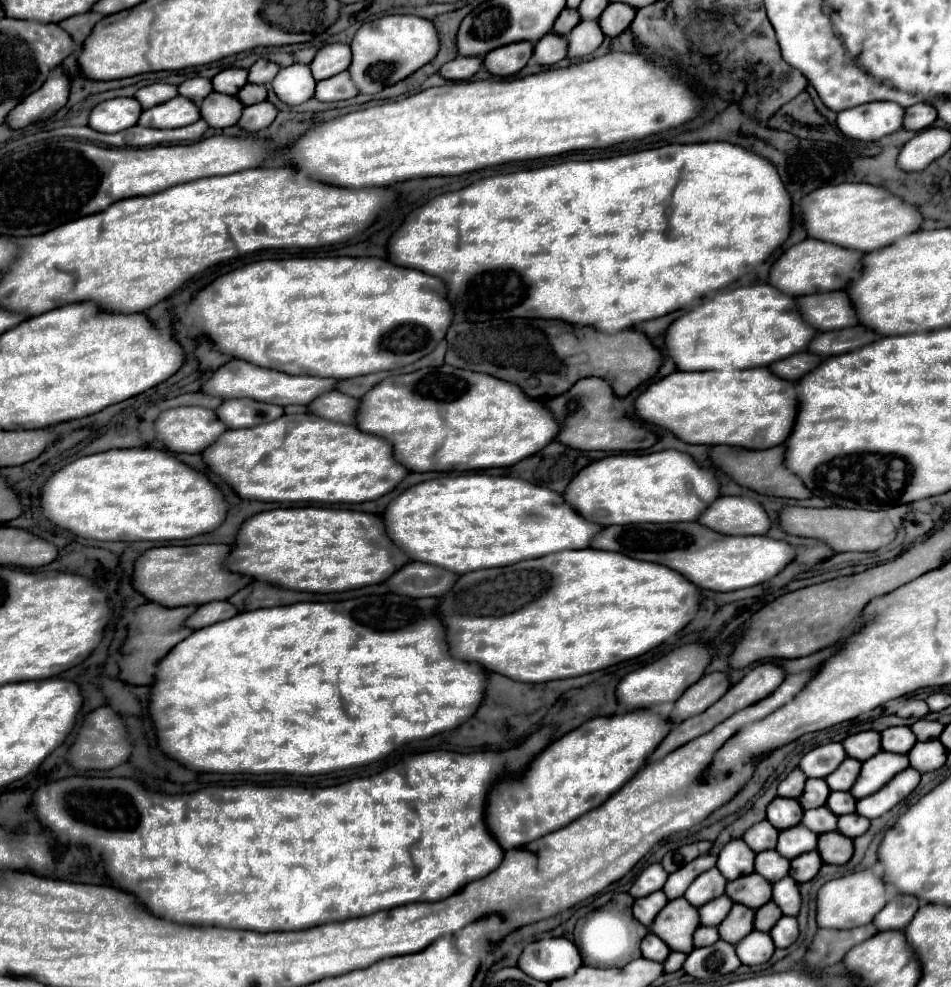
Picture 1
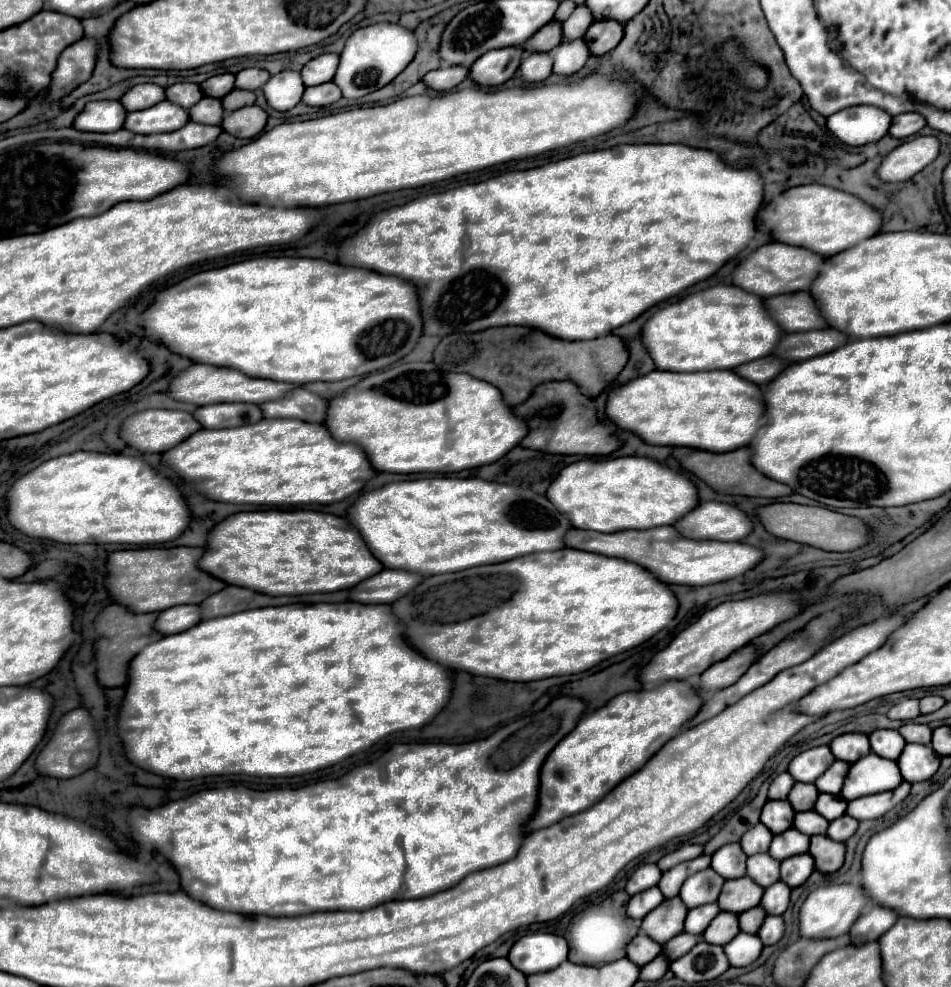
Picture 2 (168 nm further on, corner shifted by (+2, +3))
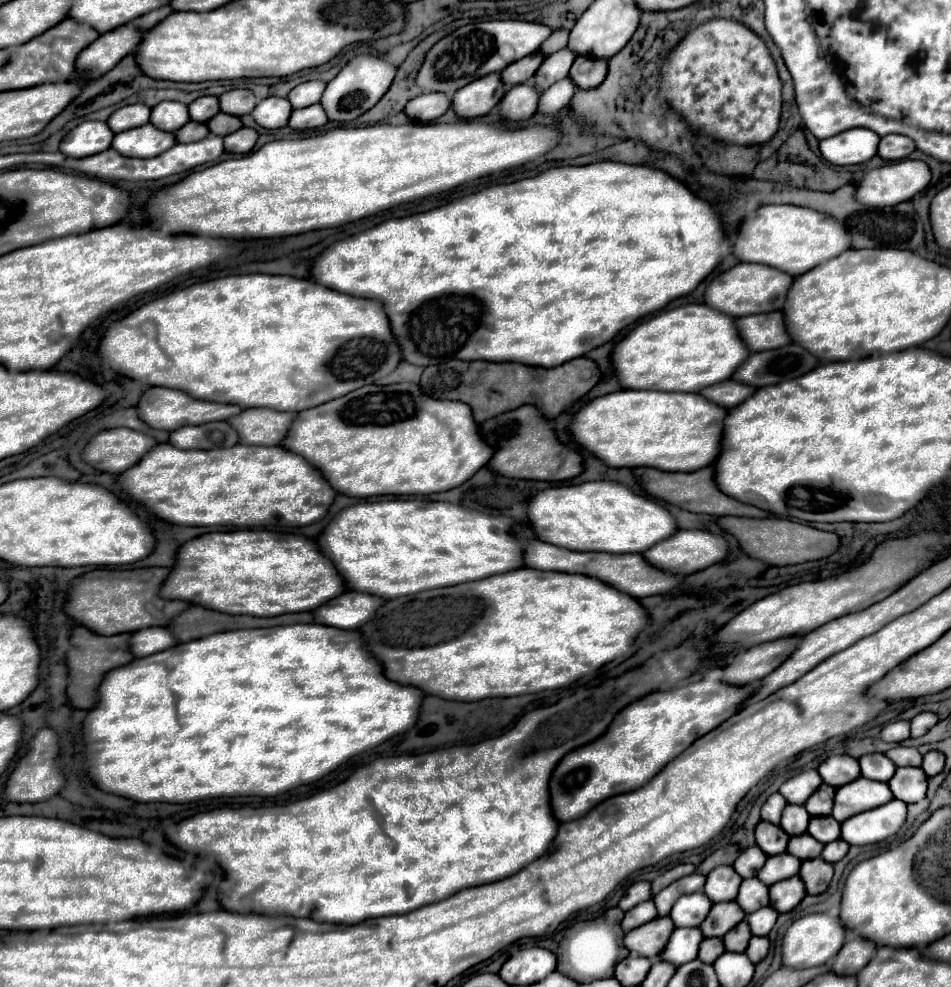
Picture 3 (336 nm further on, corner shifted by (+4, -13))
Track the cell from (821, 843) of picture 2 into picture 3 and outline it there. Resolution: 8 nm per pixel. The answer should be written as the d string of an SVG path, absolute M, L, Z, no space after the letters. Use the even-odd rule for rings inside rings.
M822 858L804 860L802 866L800 866L800 872L798 872L798 876L802 878L808 894L822 894L828 888L832 874L834 874L832 864L824 862Z

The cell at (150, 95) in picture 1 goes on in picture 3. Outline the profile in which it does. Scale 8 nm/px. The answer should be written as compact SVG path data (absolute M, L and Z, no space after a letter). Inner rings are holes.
M132 104L132 106L124 106L120 110L116 110L108 120L108 128L112 128L114 134L148 124L150 122L150 108L144 104Z

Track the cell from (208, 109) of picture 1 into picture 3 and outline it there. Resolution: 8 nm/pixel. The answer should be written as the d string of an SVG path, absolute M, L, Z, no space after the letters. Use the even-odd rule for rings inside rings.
M188 122L184 124L184 128L176 130L176 142L178 144L190 144L190 142L196 142L196 140L204 140L204 136L208 136L208 128L206 124L198 124L198 122Z

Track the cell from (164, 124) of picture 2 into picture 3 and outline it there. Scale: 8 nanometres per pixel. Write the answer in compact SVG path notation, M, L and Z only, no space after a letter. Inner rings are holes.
M144 124L126 132L120 132L112 140L112 148L120 150L122 156L158 156L160 152L166 152L176 144L174 134L162 132L152 124Z

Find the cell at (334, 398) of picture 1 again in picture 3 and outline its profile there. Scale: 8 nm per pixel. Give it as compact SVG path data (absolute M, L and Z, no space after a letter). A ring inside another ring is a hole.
M248 408L248 410L242 410L236 416L230 416L226 422L232 424L232 428L236 428L238 436L240 436L238 444L248 444L248 446L276 446L286 436L292 420L294 420L292 412L278 412L278 410L270 410L270 408Z

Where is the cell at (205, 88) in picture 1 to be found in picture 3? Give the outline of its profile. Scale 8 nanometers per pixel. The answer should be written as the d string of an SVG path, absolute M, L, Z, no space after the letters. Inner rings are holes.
M160 102L158 106L152 108L150 124L164 132L176 132L190 120L188 116L188 106L180 102Z

